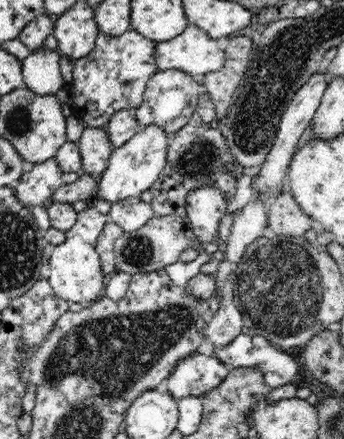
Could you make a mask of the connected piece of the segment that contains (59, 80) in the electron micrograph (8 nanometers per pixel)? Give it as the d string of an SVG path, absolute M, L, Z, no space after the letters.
M55 49L32 51L21 61L25 88L35 94L54 94L64 87L59 53Z

